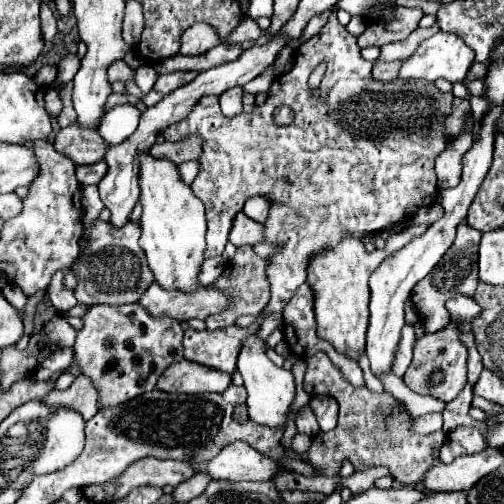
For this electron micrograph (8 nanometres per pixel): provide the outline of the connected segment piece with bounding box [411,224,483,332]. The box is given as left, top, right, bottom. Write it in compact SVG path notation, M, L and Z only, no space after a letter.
M459 224L457 226L457 238L453 242L453 246L445 252L445 258L441 258L441 262L433 268L431 274L427 274L415 288L411 294L413 304L419 310L419 318L425 324L427 332L437 332L443 330L449 324L449 312L445 308L445 302L453 296L469 296L473 298L475 288L479 284L477 278L477 242L481 240L483 232L471 228L469 224Z

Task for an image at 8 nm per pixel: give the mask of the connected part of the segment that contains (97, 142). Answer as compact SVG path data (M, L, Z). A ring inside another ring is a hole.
M73 122L71 126L57 132L55 150L69 156L75 164L93 164L97 160L103 160L105 144L101 144L101 138L95 130L81 128L79 122Z

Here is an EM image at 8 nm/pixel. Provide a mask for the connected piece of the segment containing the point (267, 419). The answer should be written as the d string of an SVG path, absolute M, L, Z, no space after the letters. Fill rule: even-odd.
M257 334L249 336L245 340L245 346L241 348L239 360L237 360L237 370L241 372L247 388L247 406L249 406L249 418L261 426L271 426L283 430L291 418L291 404L295 398L295 380L293 374L285 368L275 366L267 354L265 354L265 344L257 338Z

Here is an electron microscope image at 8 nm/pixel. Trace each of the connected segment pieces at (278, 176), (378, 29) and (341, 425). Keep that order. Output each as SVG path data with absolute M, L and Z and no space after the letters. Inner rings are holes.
M331 14L331 16L329 16L329 20L327 20L327 24L325 24L325 26L323 26L323 28L321 28L321 32L319 32L319 34L315 34L315 36L313 36L313 37L312 37L312 38L311 38L311 39L310 39L310 40L308 40L308 41L307 41L307 42L305 42L305 43L304 43L304 44L302 44L302 45L300 45L300 46L299 46L299 48L298 48L298 49L297 49L297 53L298 53L298 54L296 54L296 56L295 56L295 61L296 61L296 62L295 62L295 66L293 66L293 68L291 68L291 70L289 70L289 72L285 72L285 74L281 74L281 76L279 76L279 78L275 78L275 80L273 80L273 84L271 84L271 88L269 88L269 98L267 98L267 104L263 104L263 106L255 106L255 108L253 108L253 110L251 110L251 112L249 112L249 114L245 114L245 112L239 112L239 114L237 114L237 116L233 116L233 118L227 118L227 116L223 116L223 114L221 114L221 108L220 108L220 105L219 105L219 102L218 102L218 101L219 101L219 98L218 98L218 97L217 97L217 96L213 96L213 95L210 95L210 96L205 96L205 97L203 97L203 98L201 98L201 99L200 99L200 100L199 100L199 102L197 102L197 106L193 106L193 110L191 110L191 112L189 112L189 118L185 118L185 122L179 122L179 124L175 124L175 126L169 126L169 128L165 128L165 130L163 130L163 136L165 136L165 140L169 140L169 142L181 142L181 140L185 140L185 138L187 138L187 136L191 136L191 134L195 134L195 136L201 136L201 140L203 140L203 144L201 144L201 148L203 148L203 154L201 154L201 156L199 156L199 174L197 174L197 178L195 178L195 180L193 180L193 184L191 184L191 190L193 190L193 194L195 194L195 196L197 196L197 198L199 198L199 200L201 200L201 202L203 202L203 204L205 204L205 216L207 216L207 250L205 250L205 258L211 258L211 256L221 256L221 252L223 252L223 248L225 248L225 244L227 244L227 236L229 236L229 226L231 226L231 224L233 224L233 218L235 218L235 214L237 214L237 212L241 212L241 210L243 210L243 204L245 204L245 200L247 200L247 198L251 198L251 196L261 196L261 194L271 194L271 196L273 196L273 208L271 208L271 214L269 214L269 215L268 215L268 217L267 217L267 220L266 220L266 221L265 221L265 222L264 222L264 223L263 223L263 226L264 226L264 233L263 233L263 235L264 235L264 242L266 242L266 243L269 243L269 244L283 244L283 248L281 248L281 250L277 250L277 252L275 252L275 254L273 254L273 256L271 256L271 258L269 258L269 265L268 265L268 267L267 267L267 269L266 269L266 274L267 274L267 280L269 280L269 284L271 284L271 300L269 300L269 304L267 304L267 306L265 306L265 310L263 310L263 318L265 318L265 316L273 316L273 318L275 318L275 320L281 320L281 312L283 312L283 308L285 308L285 304L287 304L287 302L289 302L289 298L291 298L291 296L293 296L293 294L295 294L295 290L297 290L297 288L299 288L299 286L301 286L301 284L303 284L303 282L305 282L305 278L307 278L307 264L309 264L309 258L311 258L311 256L313 256L313 254L315 254L315 252L321 252L321 250L325 250L325 248L329 248L329 246L335 246L335 244L337 244L337 242L339 242L339 240L341 240L341 238L343 238L343 236L345 236L345 234L343 234L343 232L345 232L345 230L349 230L349 232L351 232L351 234L353 234L353 236L361 236L361 234L363 234L363 232L375 232L375 230L381 230L381 228L385 228L385 226L389 226L389 224L399 224L399 222L405 222L405 221L407 221L407 220L408 220L408 219L410 219L410 218L412 218L412 216L411 216L411 217L409 217L409 218L407 218L407 219L406 219L406 220L405 220L405 215L409 215L409 214L410 214L410 212L415 212L415 211L416 211L416 212L417 212L417 210L418 210L418 209L419 209L419 208L420 208L420 207L421 207L421 206L426 206L426 205L429 205L429 204L430 204L430 203L431 203L431 204L432 204L432 203L434 203L434 202L435 202L435 201L436 201L436 199L437 199L437 176L435 176L435 168L433 168L433 166L435 166L435 158L437 158L437 156L439 156L439 154L441 154L441 152L443 152L443 150L445 150L445 148L447 148L447 144L449 144L449 142L447 142L447 140L445 140L445 134L443 134L443 120L445 120L445 114L449 114L449 110L451 110L451 100L453 100L453 94L451 94L451 92L449 92L449 94L445 94L445 92L441 92L441 90L437 90L437 88L435 88L435 84L431 84L431 82L397 82L397 80L393 80L393 82L387 82L387 84L383 84L383 82L375 82L375 80L373 80L373 76L371 76L371 68L373 68L373 62L367 62L367 60L363 60L363 58L361 58L361 48L359 48L359 46L357 46L357 38L355 38L355 36L351 36L351 34L349 34L349 32L347 32L347 30L345 30L345 46L341 46L341 24L339 24L339 22L337 22L337 16L335 16L335 14ZM353 60L361 60L361 68L349 68L349 64L347 64L347 62L353 62ZM322 62L325 62L325 64L327 64L327 72L325 72L325 73L324 73L324 76L323 76L323 82L321 82L321 94L319 94L319 92L317 92L317 94L309 94L309 85L308 85L308 79L309 79L309 77L310 77L310 75L311 75L311 72L313 72L313 68L316 68L316 64L320 64L320 63L322 63ZM279 104L287 104L287 106L291 106L291 108L293 108L293 112L295 112L295 122L293 122L293 124L291 124L291 126L275 126L275 124L273 124L273 110L275 110L275 106L279 106Z
M397 6L391 22L375 22L369 24L367 30L359 36L359 46L383 46L391 42L405 40L417 28L423 12L419 8Z
M317 352L309 358L309 368L305 374L305 390L309 394L333 396L339 402L339 422L337 428L327 433L319 432L312 437L307 452L309 464L317 468L323 476L337 476L343 460L349 460L355 470L365 470L371 466L385 466L391 470L393 478L403 486L415 486L421 482L425 472L433 466L433 452L445 442L445 432L431 432L419 436L413 432L413 418L407 416L403 402L393 398L389 392L371 392L367 386L353 386L345 380L341 370L331 364L325 352Z

